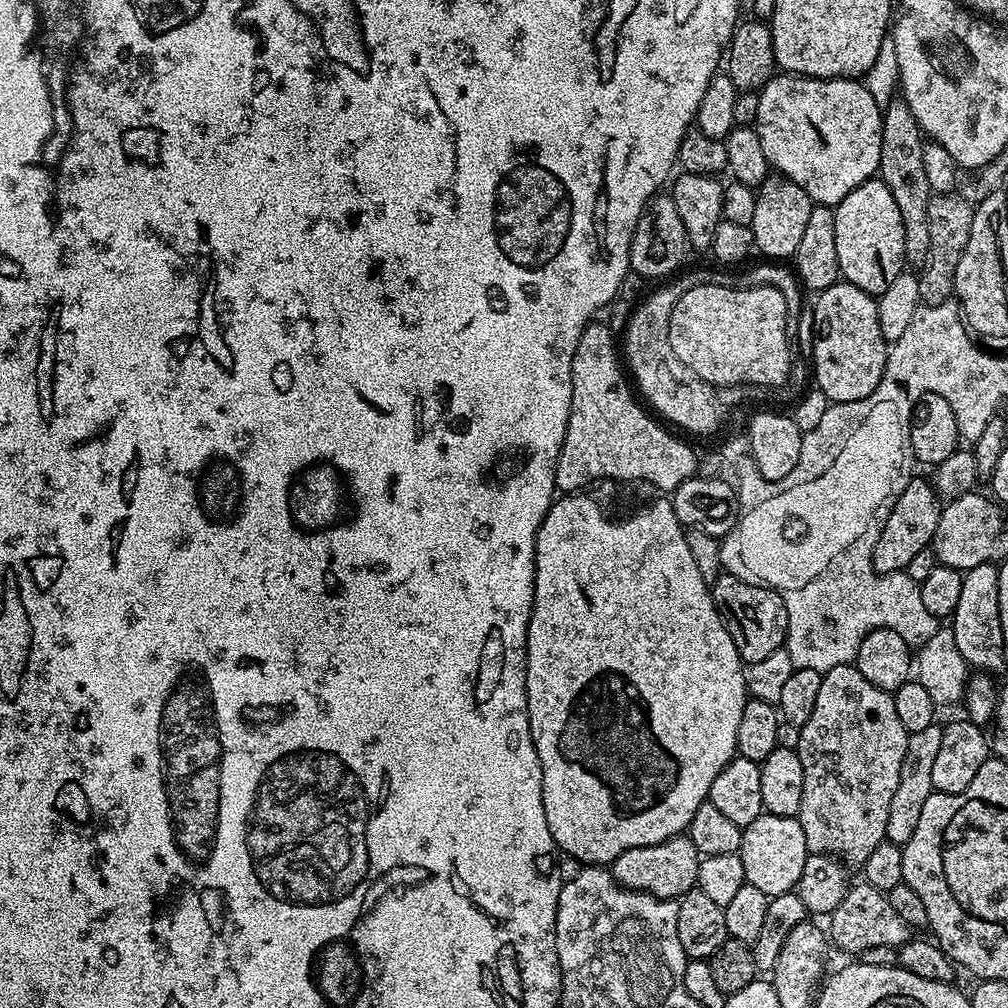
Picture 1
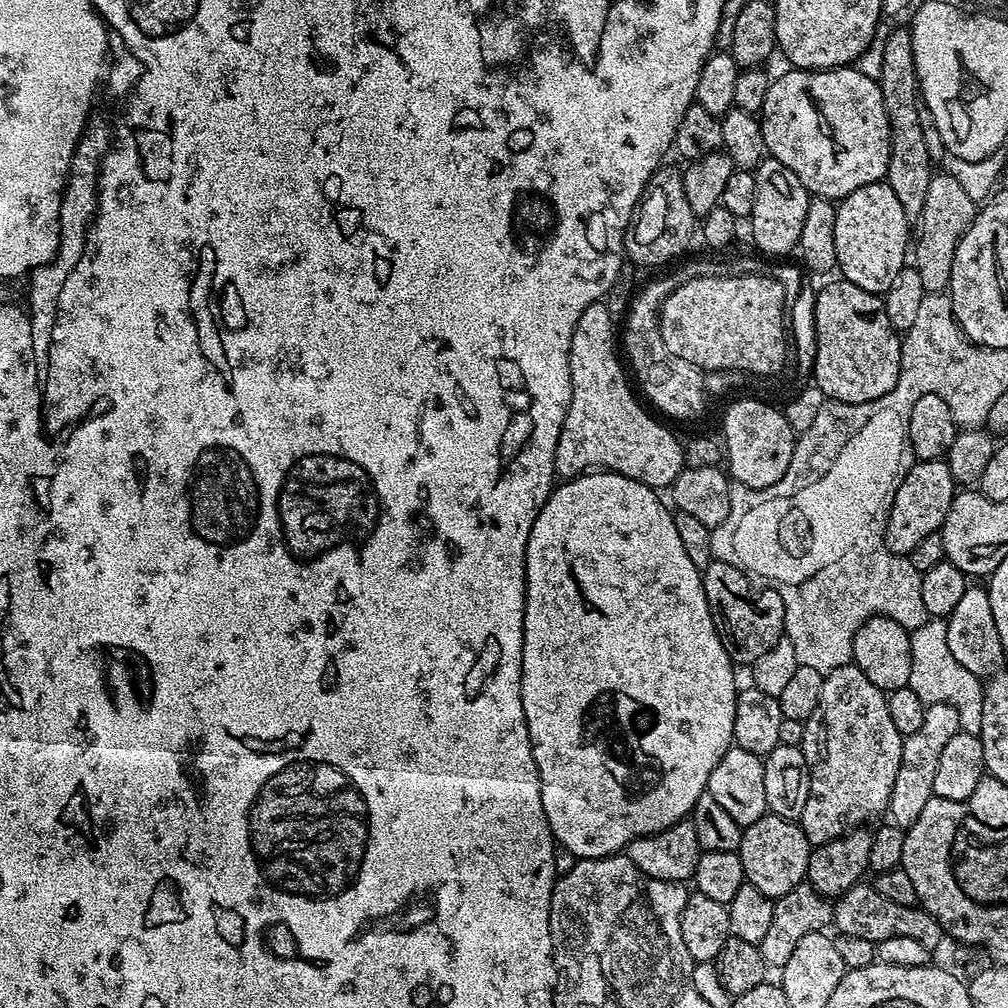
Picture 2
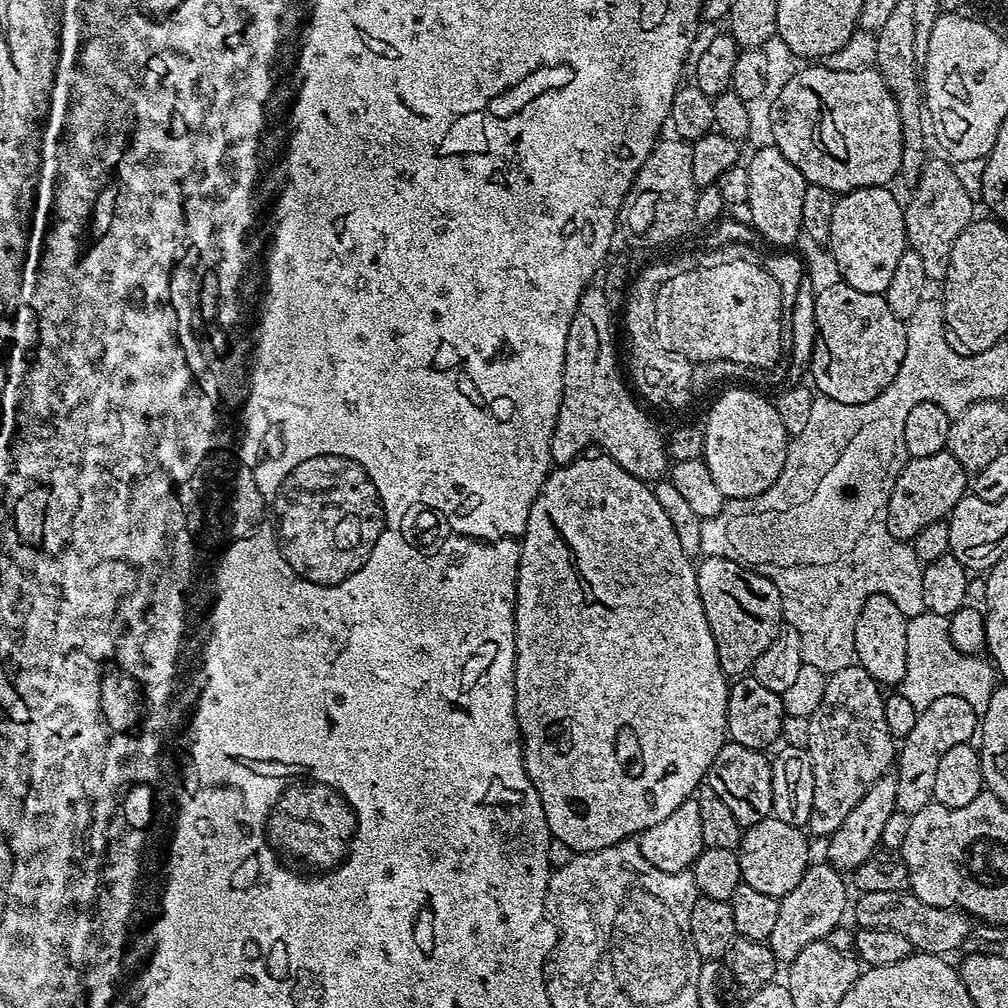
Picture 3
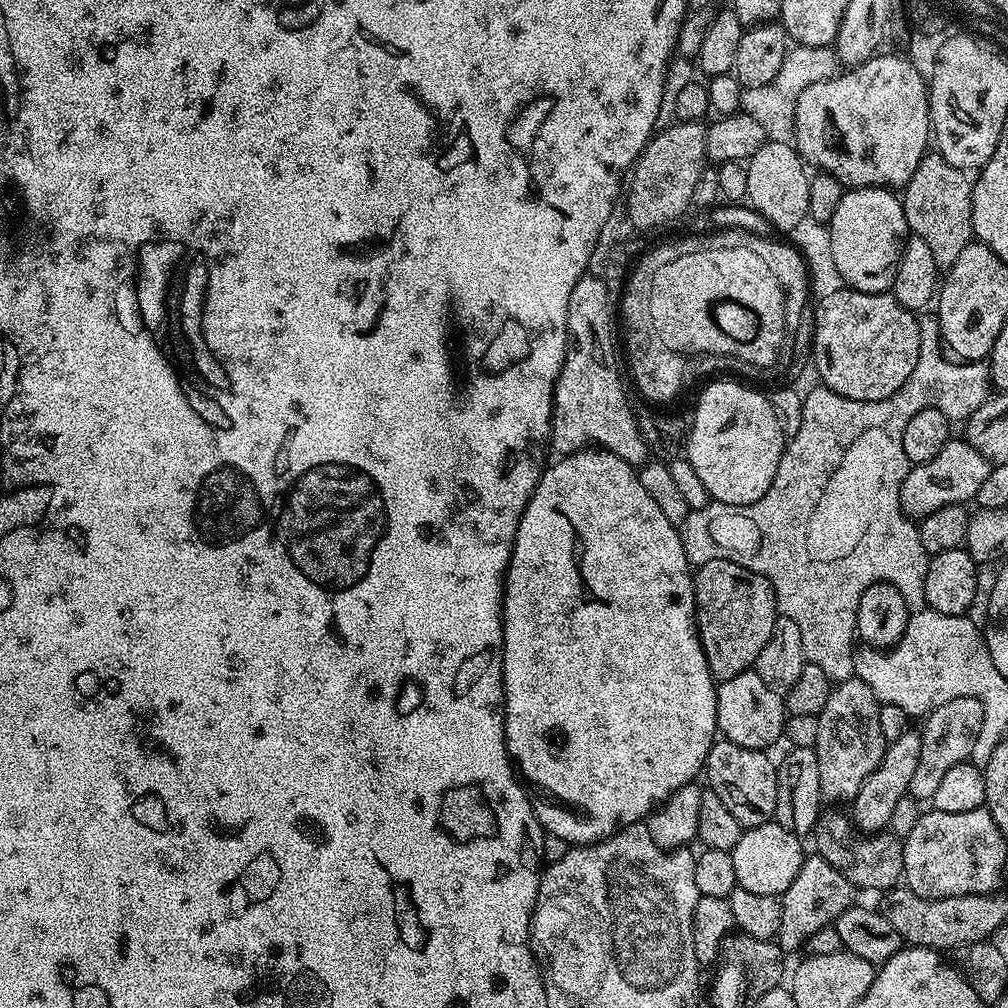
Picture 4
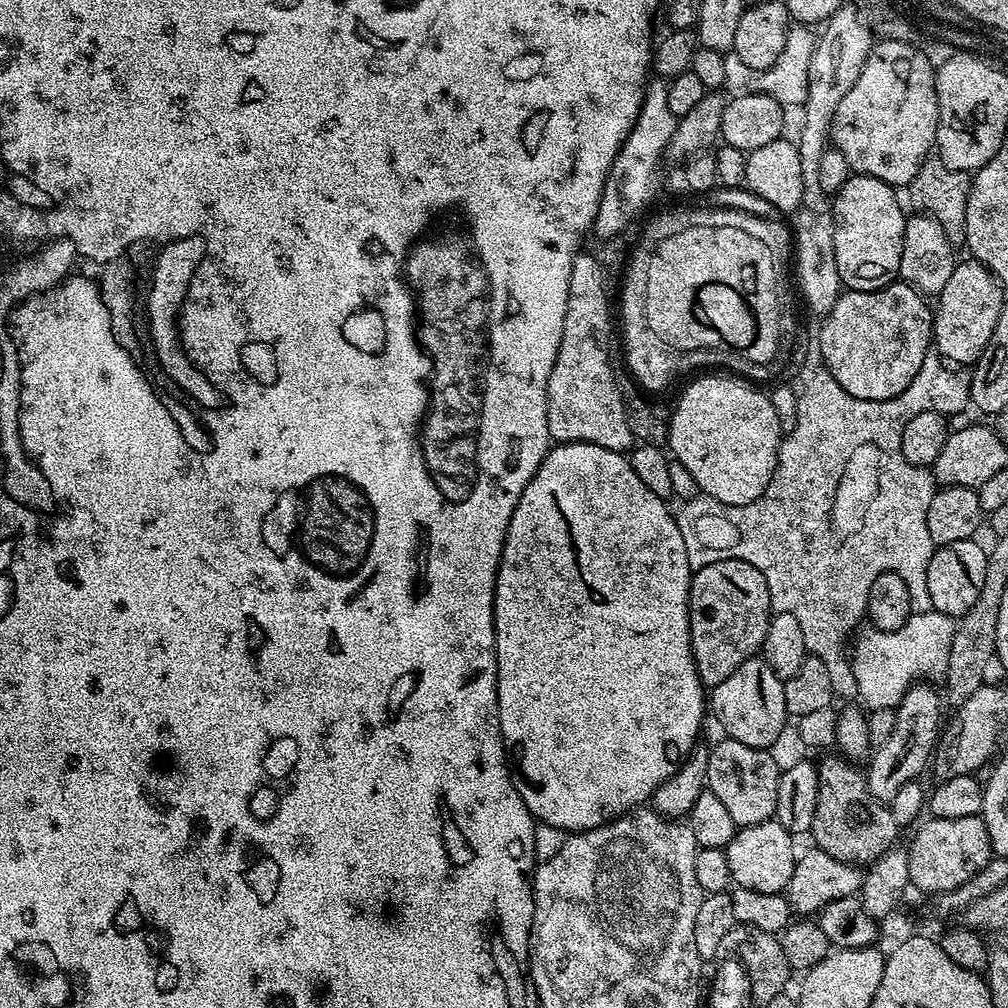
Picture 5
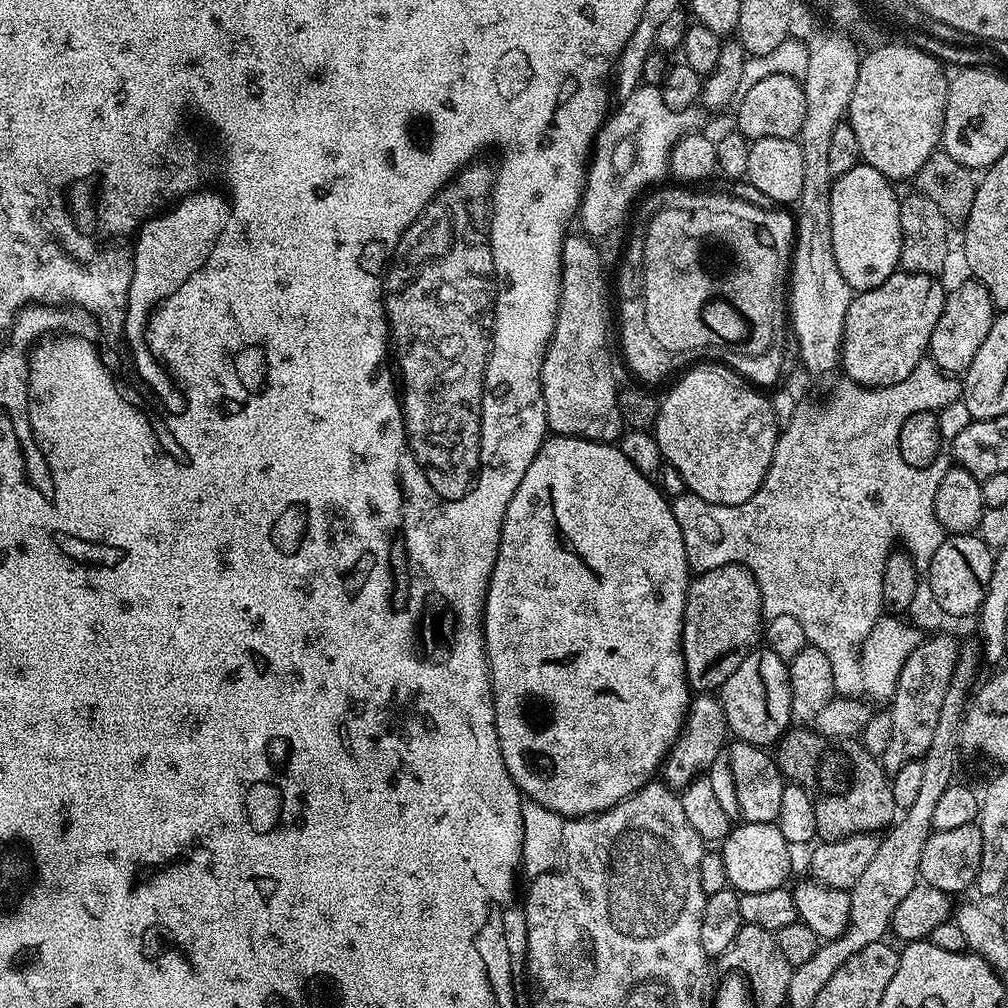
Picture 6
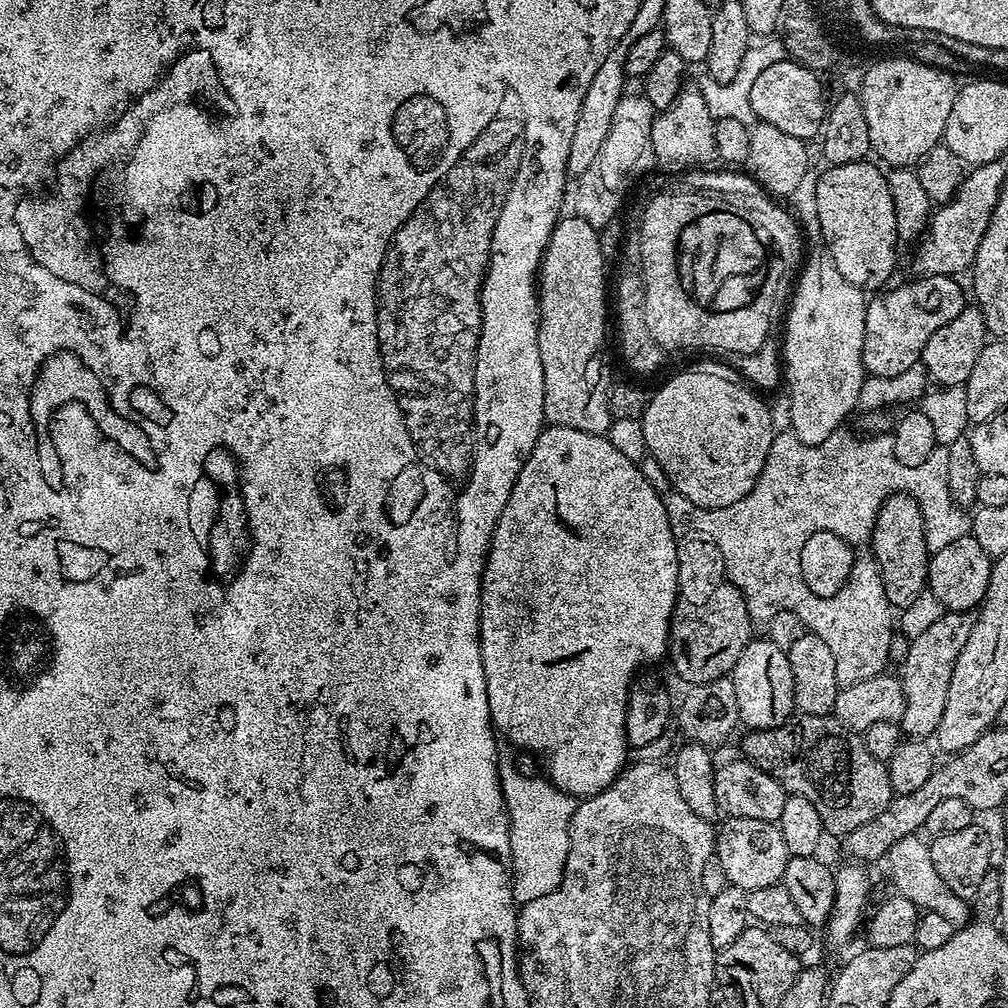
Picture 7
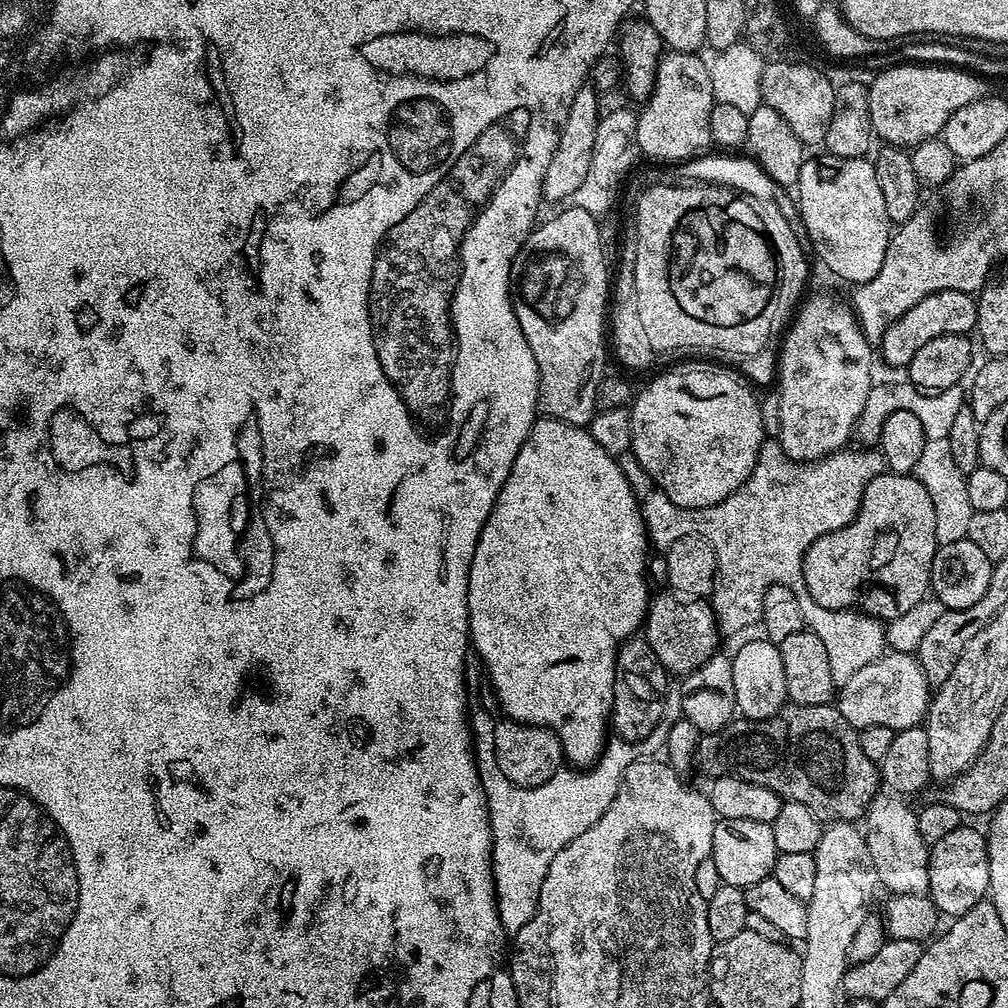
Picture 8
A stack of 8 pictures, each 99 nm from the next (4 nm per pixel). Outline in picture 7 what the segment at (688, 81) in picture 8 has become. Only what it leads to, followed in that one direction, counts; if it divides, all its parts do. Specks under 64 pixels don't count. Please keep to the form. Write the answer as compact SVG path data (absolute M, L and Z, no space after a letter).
M685 86L670 107L657 115L652 124L652 145L656 168L661 173L687 174L692 169L703 169L716 160L714 126L717 119L712 116L703 91Z

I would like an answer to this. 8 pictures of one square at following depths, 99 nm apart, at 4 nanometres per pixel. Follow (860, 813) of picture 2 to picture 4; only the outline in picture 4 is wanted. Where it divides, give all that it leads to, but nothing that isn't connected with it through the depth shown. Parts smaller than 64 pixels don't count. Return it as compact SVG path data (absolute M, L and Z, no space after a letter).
M855 678L839 681L833 687L830 698L826 698L826 706L822 706L816 717L818 738L815 746L820 794L825 801L852 801L862 782L866 782L878 762L882 762L886 741L882 734L882 725L878 723L880 705L874 690L870 690L866 682Z

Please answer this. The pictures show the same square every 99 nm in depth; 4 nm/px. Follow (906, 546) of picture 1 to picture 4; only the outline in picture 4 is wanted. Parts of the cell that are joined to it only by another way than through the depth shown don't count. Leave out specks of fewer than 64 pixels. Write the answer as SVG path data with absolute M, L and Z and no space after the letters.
M949 438L946 446L942 446L942 450L938 450L930 462L913 464L905 471L904 482L900 487L900 505L904 507L905 514L913 518L934 514L934 510L942 510L942 506L967 505L975 501L978 489L982 487L982 482L991 469L989 460L978 454L978 450L974 450L967 439Z

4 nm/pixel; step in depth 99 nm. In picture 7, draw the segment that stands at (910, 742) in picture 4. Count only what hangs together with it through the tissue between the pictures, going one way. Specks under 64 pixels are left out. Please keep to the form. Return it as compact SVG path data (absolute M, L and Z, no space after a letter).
M945 610L936 622L931 623L922 634L910 640L908 652L905 654L902 667L904 673L899 673L898 679L904 686L906 706L900 719L900 731L908 738L928 738L933 735L942 722L942 710L946 710L946 693L950 690L950 678L954 674L954 662L958 662L958 654L962 654L962 646L966 646L966 638L970 638L970 630L974 630L976 612L950 612Z

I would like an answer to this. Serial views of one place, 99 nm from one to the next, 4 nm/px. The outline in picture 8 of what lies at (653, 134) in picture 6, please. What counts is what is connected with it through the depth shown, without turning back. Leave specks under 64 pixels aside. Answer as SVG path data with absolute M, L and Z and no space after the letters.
M628 107L600 118L600 125L594 138L594 158L590 158L590 171L587 172L582 186L574 190L571 198L571 203L575 207L586 210L591 216L600 218L616 208L614 206L620 196L620 187L625 187L630 173L637 167L636 160L638 161L640 156L640 147L636 117L637 113Z

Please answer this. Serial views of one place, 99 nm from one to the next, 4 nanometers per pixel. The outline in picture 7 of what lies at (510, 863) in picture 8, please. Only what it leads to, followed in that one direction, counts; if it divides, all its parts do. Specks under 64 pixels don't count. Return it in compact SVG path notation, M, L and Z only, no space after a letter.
M519 769L506 774L500 789L508 804L510 854L512 863L512 897L523 906L550 894L564 881L564 867L570 850L570 822L576 813L577 801L558 790L547 779L531 780Z

